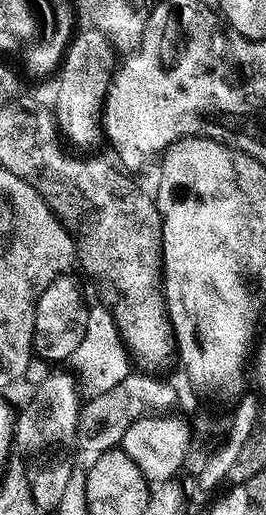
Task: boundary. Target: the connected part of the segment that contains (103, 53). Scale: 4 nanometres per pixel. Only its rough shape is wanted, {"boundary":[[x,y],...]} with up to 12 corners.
{"boundary":[[96,28],[78,29],[51,107],[60,137],[103,142],[119,58]]}

